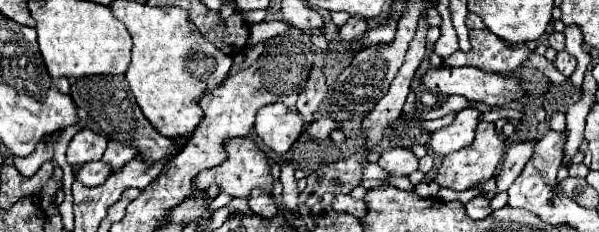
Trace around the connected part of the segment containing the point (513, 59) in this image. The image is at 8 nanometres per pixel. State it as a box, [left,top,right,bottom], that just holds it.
[445,30,529,74]

